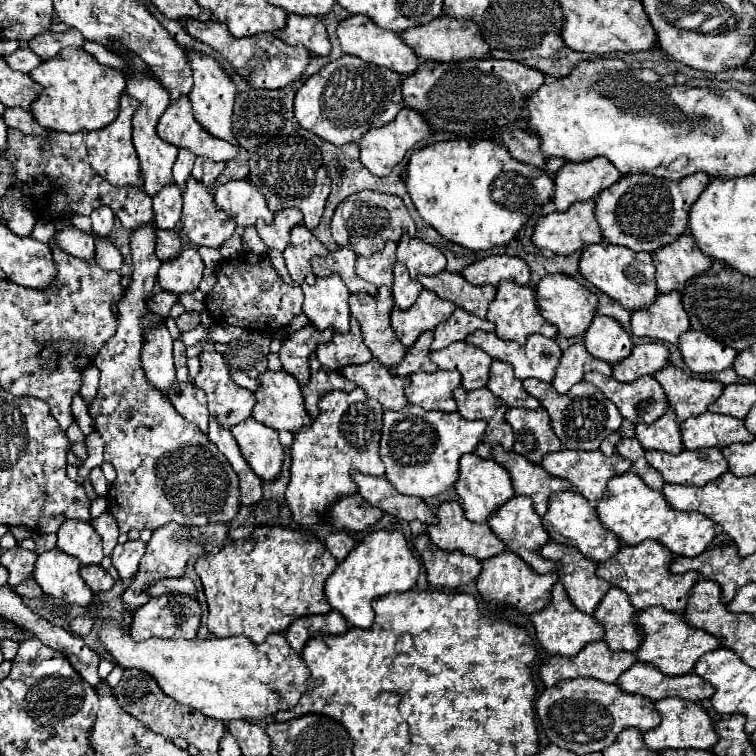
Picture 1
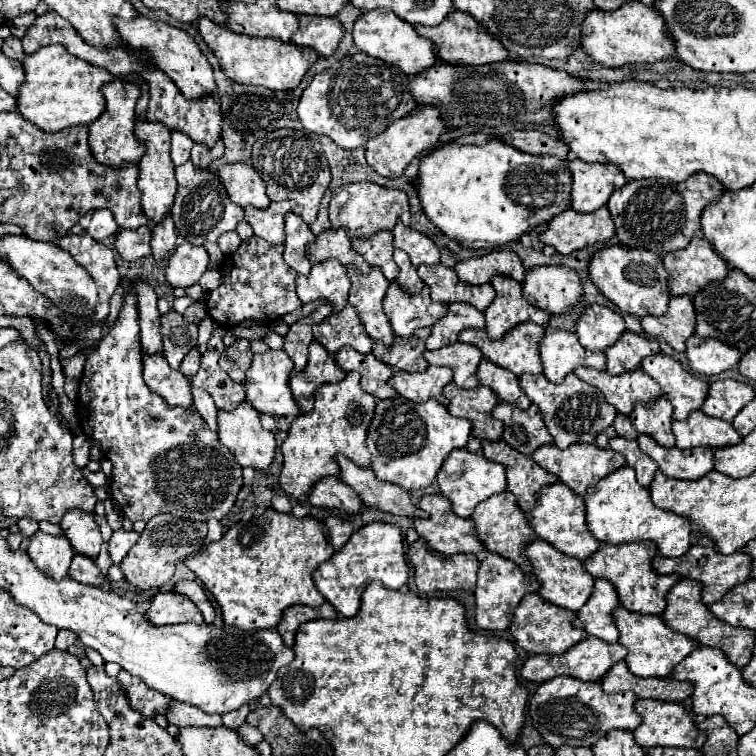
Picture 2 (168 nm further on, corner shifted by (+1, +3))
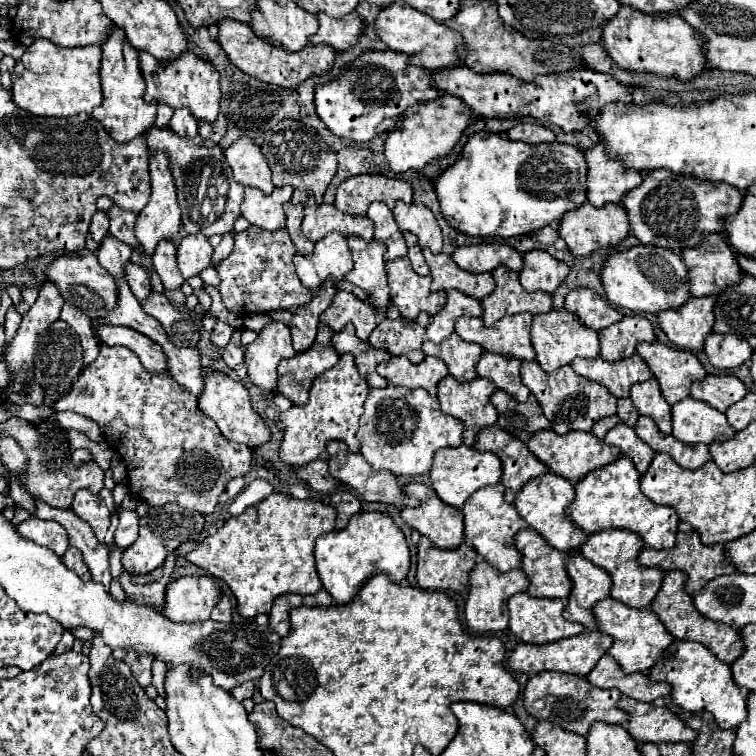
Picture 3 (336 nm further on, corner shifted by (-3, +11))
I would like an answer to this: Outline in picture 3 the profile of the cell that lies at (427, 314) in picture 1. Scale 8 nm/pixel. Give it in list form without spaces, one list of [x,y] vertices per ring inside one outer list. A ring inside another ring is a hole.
[[[406,256],[386,262],[390,300],[400,310],[400,316],[414,320],[420,312],[434,316],[446,304],[446,292],[430,290],[430,276],[418,276]]]

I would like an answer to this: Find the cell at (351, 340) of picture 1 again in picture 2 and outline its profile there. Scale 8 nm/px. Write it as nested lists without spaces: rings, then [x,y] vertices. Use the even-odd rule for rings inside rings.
[[[350,304],[344,308],[344,312],[334,312],[328,320],[316,324],[312,330],[314,340],[320,342],[330,354],[336,354],[344,346],[352,346],[360,354],[368,354],[372,350],[372,340],[364,332],[360,318]]]

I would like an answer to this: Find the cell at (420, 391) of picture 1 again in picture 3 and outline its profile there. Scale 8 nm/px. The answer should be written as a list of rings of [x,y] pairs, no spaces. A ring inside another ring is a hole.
[[[392,356],[388,362],[378,364],[376,370],[392,386],[424,388],[430,396],[436,394],[436,384],[448,376],[448,368],[434,356],[426,356],[420,364],[412,364],[406,356]]]

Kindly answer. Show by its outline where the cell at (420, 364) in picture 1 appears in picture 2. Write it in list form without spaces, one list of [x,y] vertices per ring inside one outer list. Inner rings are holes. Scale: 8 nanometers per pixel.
[[[418,328],[408,338],[396,338],[392,348],[384,348],[382,344],[374,344],[372,354],[384,364],[404,370],[404,372],[424,372],[428,362],[424,360],[426,338],[430,336],[430,328]]]

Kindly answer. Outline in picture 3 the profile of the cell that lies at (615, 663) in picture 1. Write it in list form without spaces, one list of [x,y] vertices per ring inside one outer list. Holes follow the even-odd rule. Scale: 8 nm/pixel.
[[[582,632],[570,638],[564,638],[560,642],[536,646],[536,644],[516,644],[508,658],[508,666],[516,672],[526,672],[526,674],[538,674],[544,670],[554,670],[554,672],[564,672],[564,674],[576,674],[576,676],[586,676],[594,666],[600,656],[606,654],[606,650],[612,646],[612,638],[602,632]]]

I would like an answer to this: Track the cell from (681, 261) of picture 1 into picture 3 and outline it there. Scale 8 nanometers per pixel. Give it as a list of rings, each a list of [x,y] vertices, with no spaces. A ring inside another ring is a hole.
[[[710,234],[700,248],[682,252],[690,272],[692,296],[714,296],[742,280],[736,254],[721,234]]]

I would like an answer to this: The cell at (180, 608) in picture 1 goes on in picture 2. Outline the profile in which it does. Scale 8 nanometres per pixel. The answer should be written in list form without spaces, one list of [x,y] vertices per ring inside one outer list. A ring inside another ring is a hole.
[[[158,592],[150,600],[150,608],[146,610],[144,616],[152,626],[182,624],[182,622],[202,624],[204,622],[198,606],[186,596],[180,596],[174,592]]]

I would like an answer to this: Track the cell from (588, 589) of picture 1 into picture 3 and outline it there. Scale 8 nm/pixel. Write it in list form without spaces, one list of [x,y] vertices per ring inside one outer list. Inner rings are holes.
[[[532,528],[520,530],[514,536],[514,544],[516,544],[516,550],[522,554],[520,568],[526,572],[526,576],[530,580],[530,586],[526,592],[534,598],[568,598],[568,594],[572,590],[572,582],[570,582],[568,572],[566,572],[568,554],[548,546],[546,540],[538,532],[534,532]]]

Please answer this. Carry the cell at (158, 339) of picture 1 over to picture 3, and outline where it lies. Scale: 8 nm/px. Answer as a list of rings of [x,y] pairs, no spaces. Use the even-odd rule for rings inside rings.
[[[132,262],[124,264],[124,280],[128,282],[132,294],[134,294],[138,300],[144,300],[144,296],[148,296],[148,292],[152,290],[146,270],[140,268],[140,266],[136,266],[136,264],[132,264]]]

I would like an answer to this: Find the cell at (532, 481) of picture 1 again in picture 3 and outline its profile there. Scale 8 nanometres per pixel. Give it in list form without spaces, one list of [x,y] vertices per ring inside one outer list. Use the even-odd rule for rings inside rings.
[[[486,426],[476,434],[476,442],[472,446],[480,452],[492,452],[502,460],[502,478],[504,484],[504,500],[514,504],[516,492],[530,480],[540,476],[542,472],[548,472],[548,468],[528,452],[526,444],[510,436],[498,426]]]

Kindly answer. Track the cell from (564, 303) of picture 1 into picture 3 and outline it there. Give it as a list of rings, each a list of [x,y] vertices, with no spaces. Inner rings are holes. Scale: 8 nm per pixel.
[[[530,250],[522,258],[524,268],[520,270],[520,284],[532,292],[542,290],[552,294],[570,272],[570,268],[564,262],[552,258],[544,250]]]

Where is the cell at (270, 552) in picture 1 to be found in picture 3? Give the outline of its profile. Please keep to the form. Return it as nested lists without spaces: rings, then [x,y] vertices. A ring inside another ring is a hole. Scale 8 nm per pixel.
[[[272,492],[262,502],[248,506],[240,516],[228,518],[212,536],[206,536],[186,560],[214,578],[224,580],[238,598],[244,618],[268,614],[276,596],[284,592],[316,594],[322,584],[314,568],[314,540],[334,530],[336,510],[318,500],[296,500]]]

